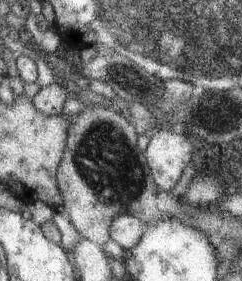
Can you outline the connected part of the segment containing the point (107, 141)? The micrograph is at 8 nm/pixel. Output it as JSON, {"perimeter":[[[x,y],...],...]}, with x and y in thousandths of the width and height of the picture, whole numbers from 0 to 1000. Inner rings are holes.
{"perimeter":[[[360,377],[318,402],[285,445],[260,548],[231,605],[231,658],[256,705],[252,747],[277,754],[302,811],[343,851],[421,872],[455,847],[455,790],[471,769],[533,758],[574,779],[591,804],[649,779],[715,769],[744,776],[769,740],[698,683],[665,680],[620,626],[616,594],[587,537],[558,520],[558,470],[525,431],[450,388]]]}

